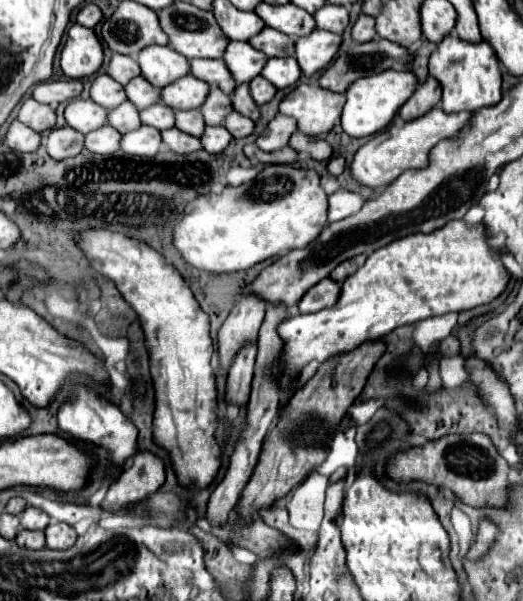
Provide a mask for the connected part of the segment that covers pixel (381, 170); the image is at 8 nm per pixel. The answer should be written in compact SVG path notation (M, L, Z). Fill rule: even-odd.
M435 106L431 112L427 112L425 116L411 120L411 122L403 122L399 126L389 126L385 132L375 134L367 144L363 144L353 162L351 162L351 172L353 178L365 186L371 188L379 188L379 186L387 186L391 184L399 174L403 174L409 168L423 168L427 166L429 160L429 150L443 138L451 138L455 136L467 122L469 122L471 114L469 112L459 112L459 114L445 114L439 106Z

